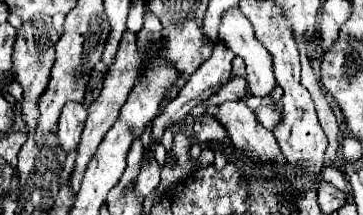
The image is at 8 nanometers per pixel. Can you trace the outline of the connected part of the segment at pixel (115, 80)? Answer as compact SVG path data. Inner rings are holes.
M126 31L124 37L122 37L122 41L120 41L120 49L116 53L116 61L110 67L110 73L108 73L108 77L104 81L104 87L102 87L98 99L92 101L92 105L88 105L88 119L86 119L86 125L84 125L84 131L82 131L82 139L80 139L80 145L78 145L76 167L74 167L74 173L72 173L72 179L70 179L72 193L78 193L82 175L86 171L86 165L92 159L92 155L96 153L96 149L98 149L100 141L104 139L104 135L108 133L108 129L114 125L116 115L118 115L120 107L124 105L124 101L126 101L126 97L128 97L128 93L130 93L130 89L132 89L132 85L134 85L140 69L142 69L142 61L144 61L144 57L140 57L136 45L130 45L130 31Z

